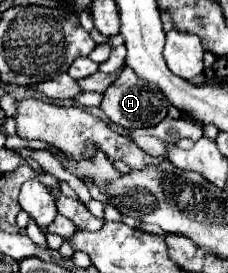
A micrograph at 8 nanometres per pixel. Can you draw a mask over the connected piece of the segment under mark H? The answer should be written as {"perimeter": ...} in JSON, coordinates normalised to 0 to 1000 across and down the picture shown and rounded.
{"perimeter":[[[557,242],[539,249],[531,278],[469,322],[469,337],[452,344],[452,374],[443,374],[443,403],[469,418],[469,432],[487,447],[504,447],[513,462],[539,462],[566,476],[575,469],[654,469],[654,462],[697,454],[732,425],[732,388],[741,388],[741,374],[697,337],[697,322],[636,308]]]}

